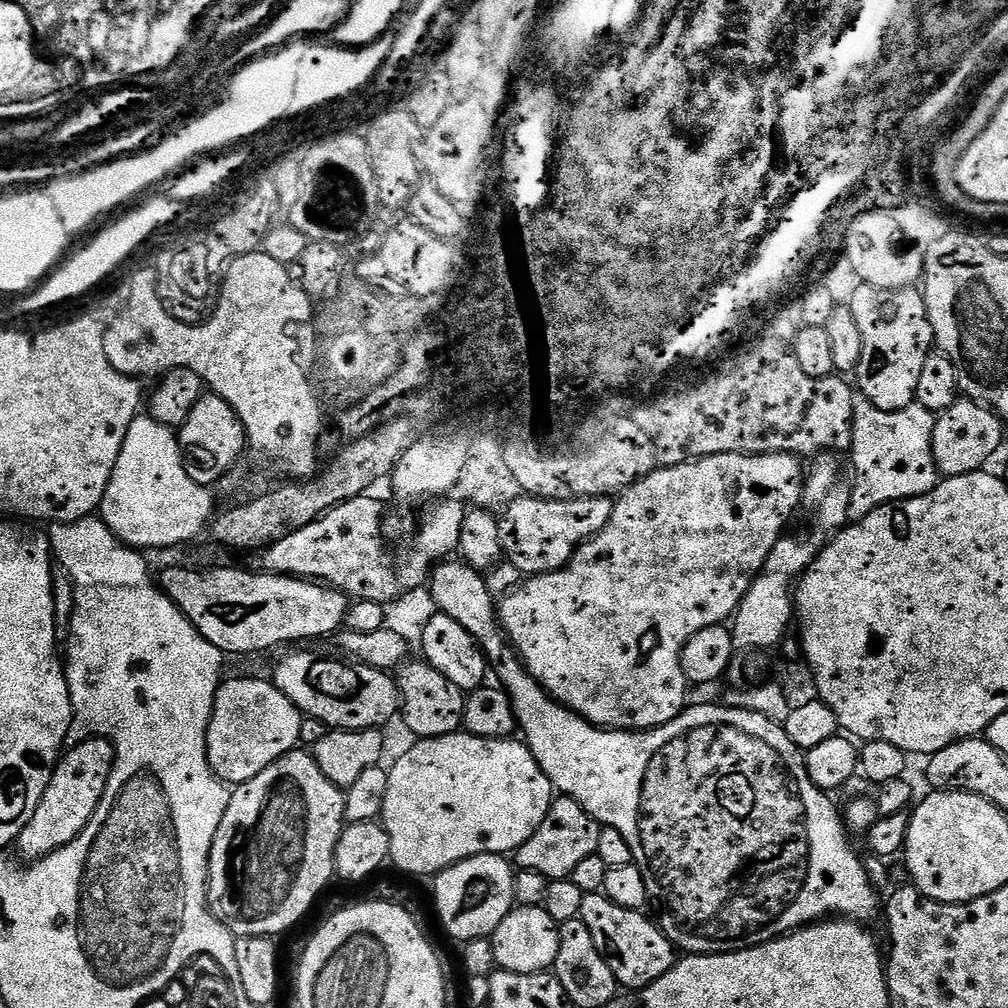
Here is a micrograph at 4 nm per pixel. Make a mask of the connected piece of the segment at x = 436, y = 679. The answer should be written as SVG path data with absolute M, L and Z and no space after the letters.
M423 659L414 660L405 663L398 672L402 720L404 716L405 726L416 738L451 736L453 732L461 731L466 693L458 686L454 686L454 682L438 674L438 670L434 670L434 666L430 666Z

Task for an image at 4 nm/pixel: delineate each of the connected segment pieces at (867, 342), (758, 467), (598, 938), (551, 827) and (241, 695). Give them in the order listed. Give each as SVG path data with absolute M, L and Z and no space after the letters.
M863 282L855 285L850 307L854 322L858 322L858 331L862 333L862 358L854 373L855 383L860 383L859 391L874 406L887 412L909 408L914 403L918 390L918 377L926 363L928 353L933 351L934 337L930 318L926 314L924 293L915 287L910 288L876 288L873 284Z
M727 452L717 456L704 456L701 460L691 460L688 464L674 464L657 467L646 478L630 486L615 497L610 522L591 540L581 544L572 560L565 568L547 572L541 576L529 576L518 587L513 588L498 604L500 626L507 636L516 655L524 661L529 674L544 687L553 700L560 701L584 720L589 720L597 728L634 732L657 728L671 720L679 720L685 711L684 699L688 696L690 685L682 670L682 650L698 630L706 626L724 624L736 612L744 596L763 568L767 556L780 538L785 535L784 527L788 519L800 508L804 498L806 472L800 469L801 461L786 454L769 456L741 456L738 452Z
M603 894L585 895L580 911L580 919L590 930L598 954L606 958L606 966L614 974L617 985L624 990L639 990L658 982L676 965L678 949L668 941L667 934L655 919L647 920L643 911L635 908L623 908Z
M557 795L546 818L542 818L542 826L538 826L526 843L516 849L515 863L520 863L519 867L523 870L542 874L547 880L569 879L583 860L596 854L601 827L586 810L582 810L582 806L578 806L578 802L568 796Z
M225 679L216 691L216 704L212 707L212 721L208 727L208 761L212 772L229 786L249 784L266 766L293 751L300 744L300 721L302 713L286 698L275 683L264 680Z

